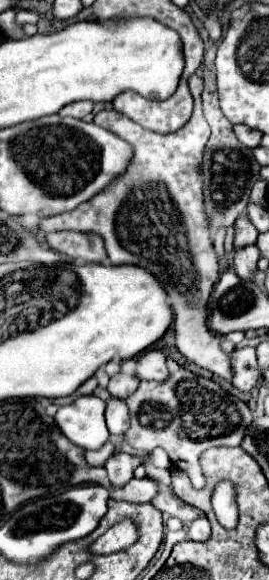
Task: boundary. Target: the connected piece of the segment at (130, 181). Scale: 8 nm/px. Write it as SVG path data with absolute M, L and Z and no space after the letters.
M189 77L189 89L195 99L191 119L175 133L151 133L129 117L111 111L99 111L95 125L109 129L133 147L133 161L109 189L97 193L77 209L39 221L45 233L51 231L83 231L97 233L105 239L111 265L141 265L149 269L165 287L175 315L175 347L189 361L217 377L231 381L231 353L223 353L221 339L207 327L207 303L213 285L219 279L219 263L209 237L209 225L203 211L203 149L209 139L209 125L201 111L203 79Z

